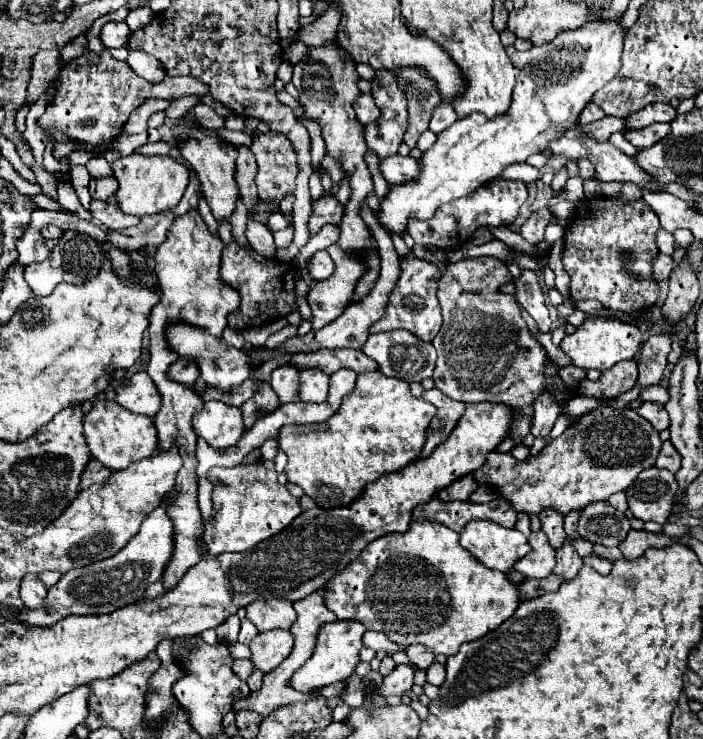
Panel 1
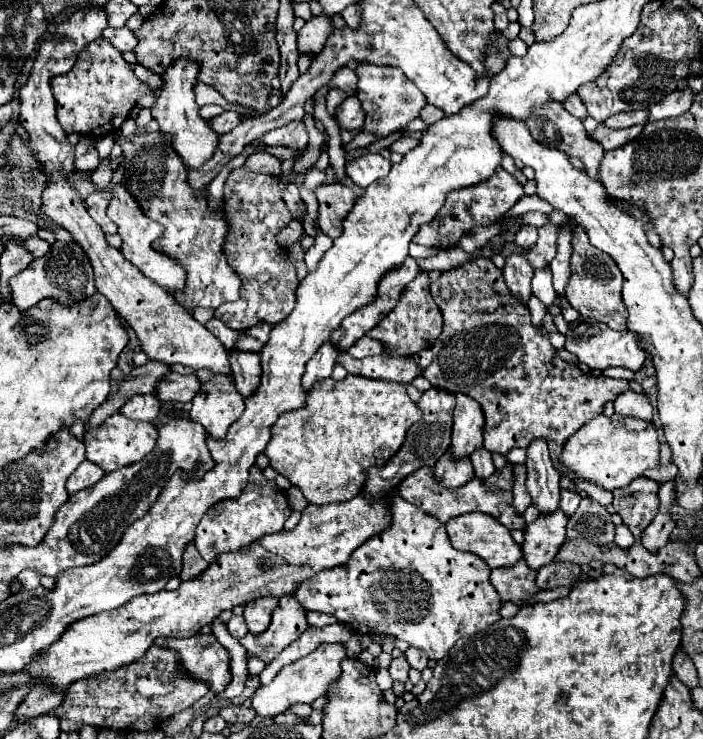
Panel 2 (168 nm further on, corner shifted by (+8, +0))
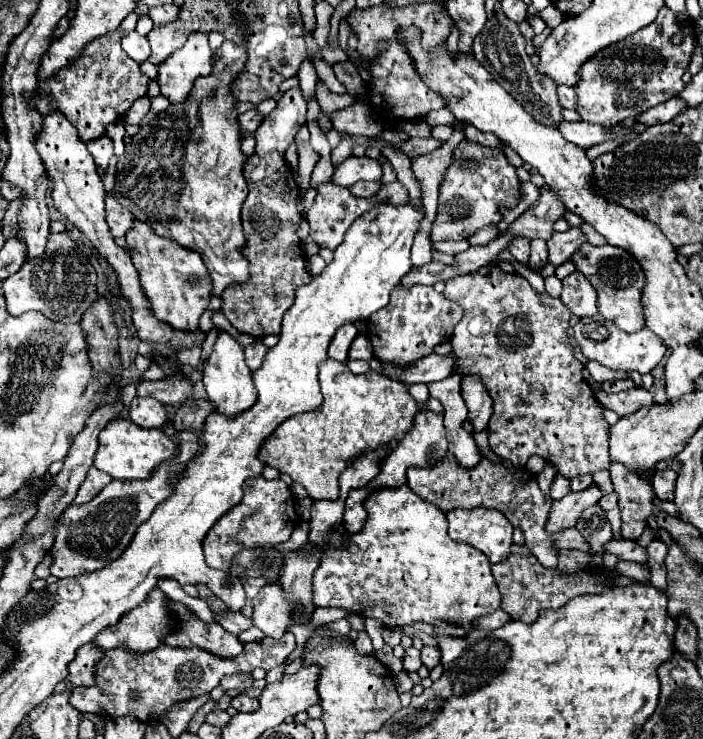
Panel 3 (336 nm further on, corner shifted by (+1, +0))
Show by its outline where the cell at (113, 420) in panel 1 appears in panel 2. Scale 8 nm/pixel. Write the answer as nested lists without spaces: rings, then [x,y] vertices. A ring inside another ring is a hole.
[[[120,412],[110,416],[110,420],[104,420],[98,428],[90,428],[84,436],[84,446],[86,446],[86,458],[94,464],[98,464],[104,472],[114,472],[118,468],[124,468],[128,464],[140,462],[146,454],[150,454],[156,446],[158,430],[150,422],[136,422]]]

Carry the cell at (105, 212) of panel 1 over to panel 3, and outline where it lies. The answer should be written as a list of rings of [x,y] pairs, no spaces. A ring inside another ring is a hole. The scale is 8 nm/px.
[[[113,196],[105,198],[105,214],[113,236],[125,236],[125,232],[133,228],[133,214],[125,206],[121,206]]]

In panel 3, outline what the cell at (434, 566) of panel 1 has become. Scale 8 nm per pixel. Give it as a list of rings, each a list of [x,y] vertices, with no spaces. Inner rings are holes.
[[[407,484],[401,488],[379,488],[365,498],[367,522],[361,532],[349,536],[349,548],[325,552],[319,568],[313,574],[313,604],[337,606],[349,612],[361,612],[367,618],[377,618],[387,628],[423,620],[435,626],[437,634],[465,636],[473,630],[471,622],[477,616],[491,614],[499,608],[501,596],[495,578],[483,552],[457,544],[447,534],[445,514],[431,502],[419,498]]]

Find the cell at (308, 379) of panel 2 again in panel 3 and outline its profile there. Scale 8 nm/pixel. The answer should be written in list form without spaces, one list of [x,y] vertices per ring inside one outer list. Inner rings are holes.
[[[343,324],[341,328],[337,328],[337,334],[329,344],[329,358],[345,362],[349,346],[351,346],[355,336],[357,336],[357,328],[353,324]]]

